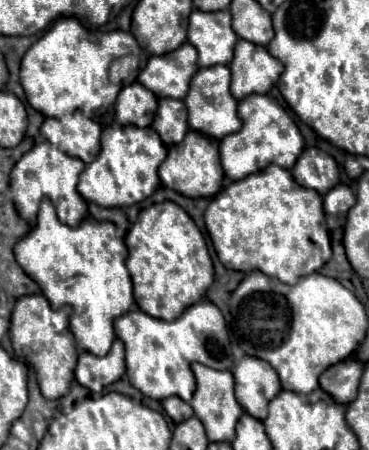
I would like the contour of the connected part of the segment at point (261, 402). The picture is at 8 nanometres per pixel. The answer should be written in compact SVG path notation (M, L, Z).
M244 356L234 368L234 378L238 402L248 414L264 420L270 400L280 392L280 380L274 368L260 358Z

